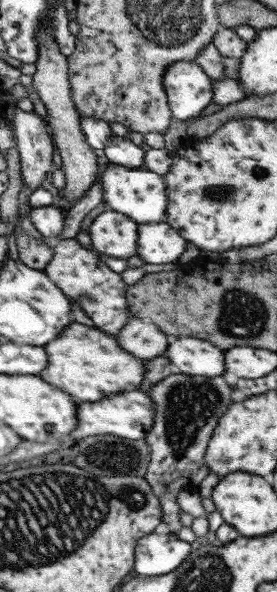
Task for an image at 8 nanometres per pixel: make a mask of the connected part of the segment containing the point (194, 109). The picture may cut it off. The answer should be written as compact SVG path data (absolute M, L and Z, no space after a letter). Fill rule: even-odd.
M197 61L173 63L164 76L174 119L193 124L213 102L213 79Z

